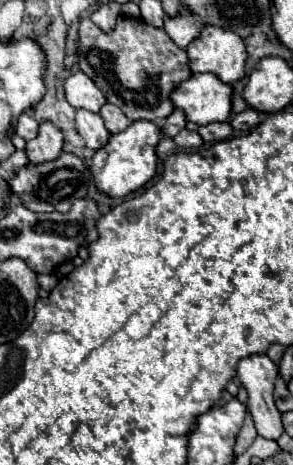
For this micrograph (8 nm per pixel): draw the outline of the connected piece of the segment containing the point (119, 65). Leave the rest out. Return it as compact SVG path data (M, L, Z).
M119 16L117 28L109 34L99 32L89 18L79 28L79 68L107 96L107 102L119 106L129 120L163 120L175 106L171 94L191 76L187 54L169 38L163 28L143 24L141 20Z

